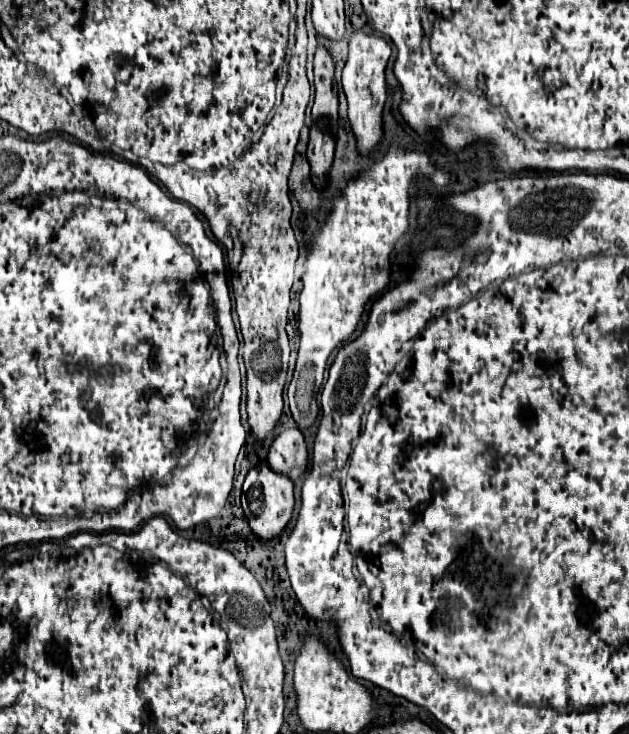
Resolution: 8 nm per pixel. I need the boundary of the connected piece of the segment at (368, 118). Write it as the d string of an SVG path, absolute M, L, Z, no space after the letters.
M354 29L348 43L348 59L342 71L342 87L348 99L348 119L352 131L358 139L360 153L368 153L382 137L382 109L386 103L386 79L384 69L390 57L390 45L378 35L368 35L360 29Z

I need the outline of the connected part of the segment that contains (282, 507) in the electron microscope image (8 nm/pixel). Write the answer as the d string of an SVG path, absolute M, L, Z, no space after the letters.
M260 461L256 467L252 467L244 479L244 493L242 493L242 509L244 515L252 527L252 531L262 537L262 539L270 539L282 533L282 529L286 527L286 523L292 517L292 509L294 509L294 493L292 493L294 485L290 481L290 477L286 477L284 473L276 473L270 469L268 461Z

